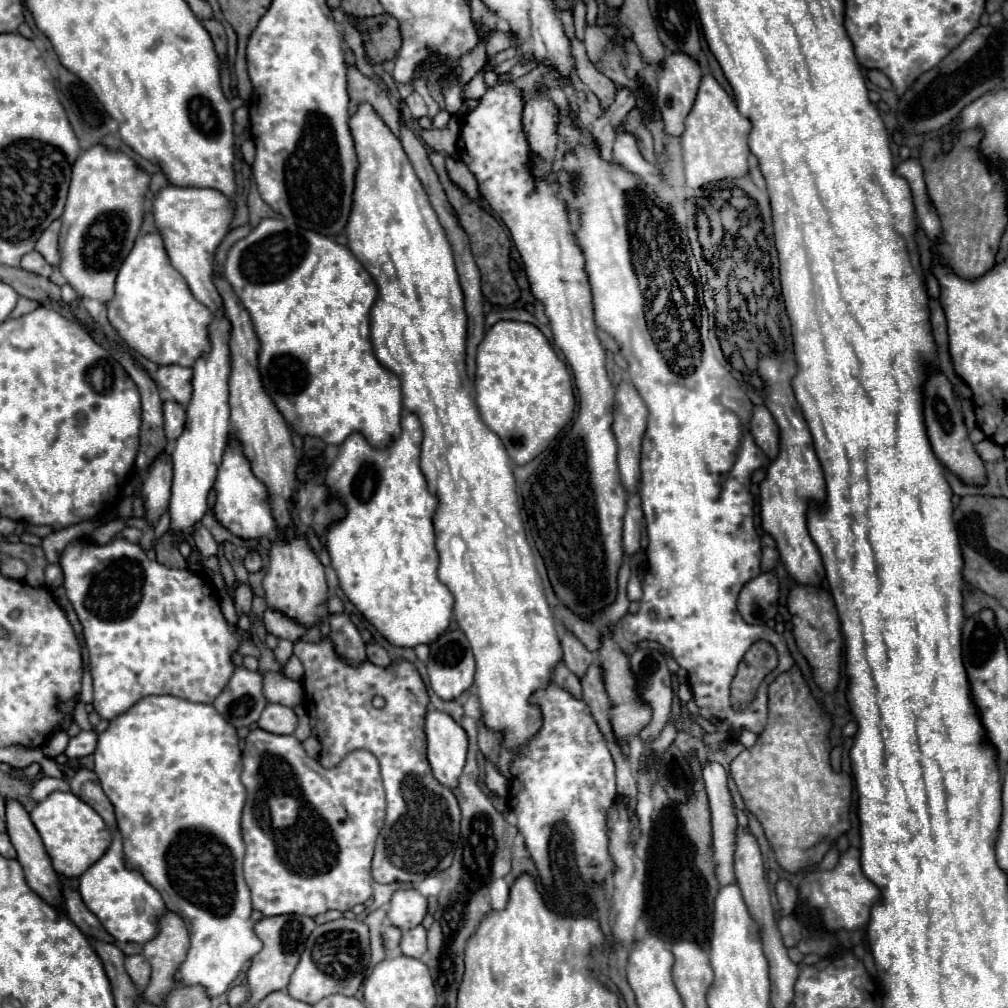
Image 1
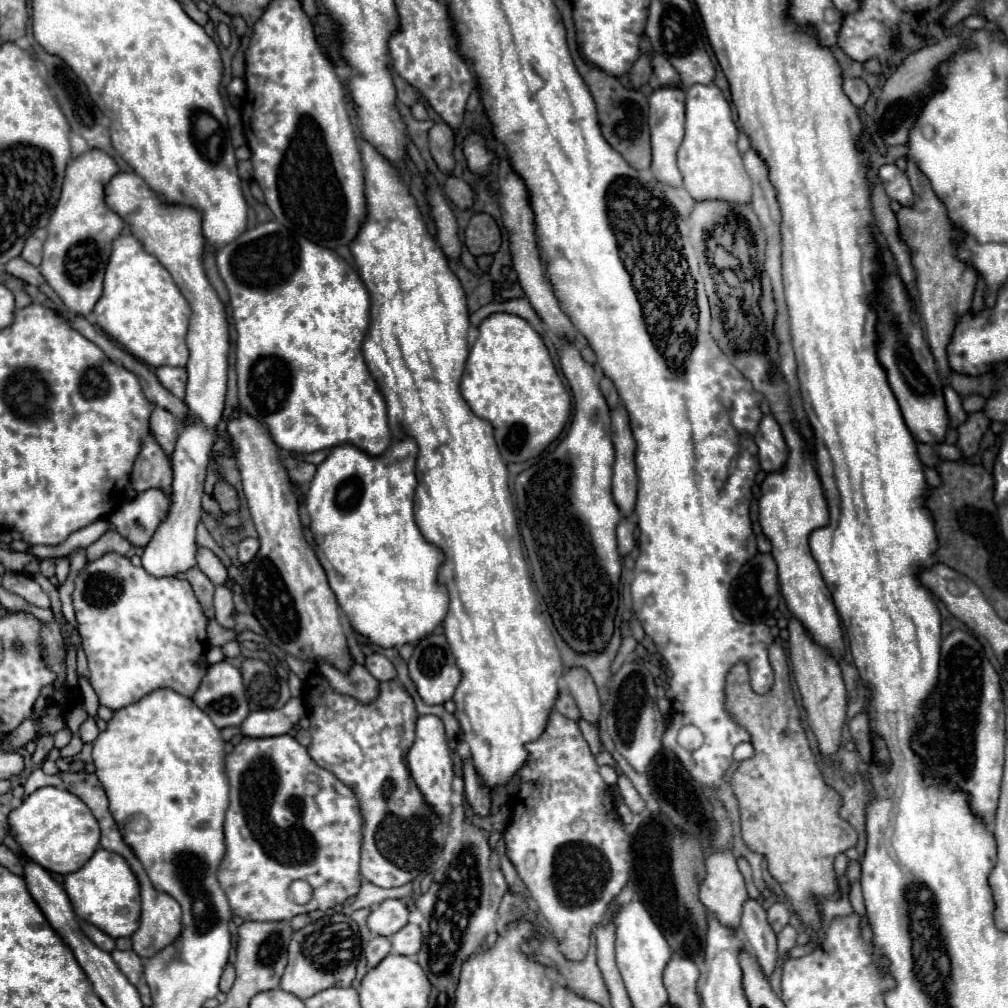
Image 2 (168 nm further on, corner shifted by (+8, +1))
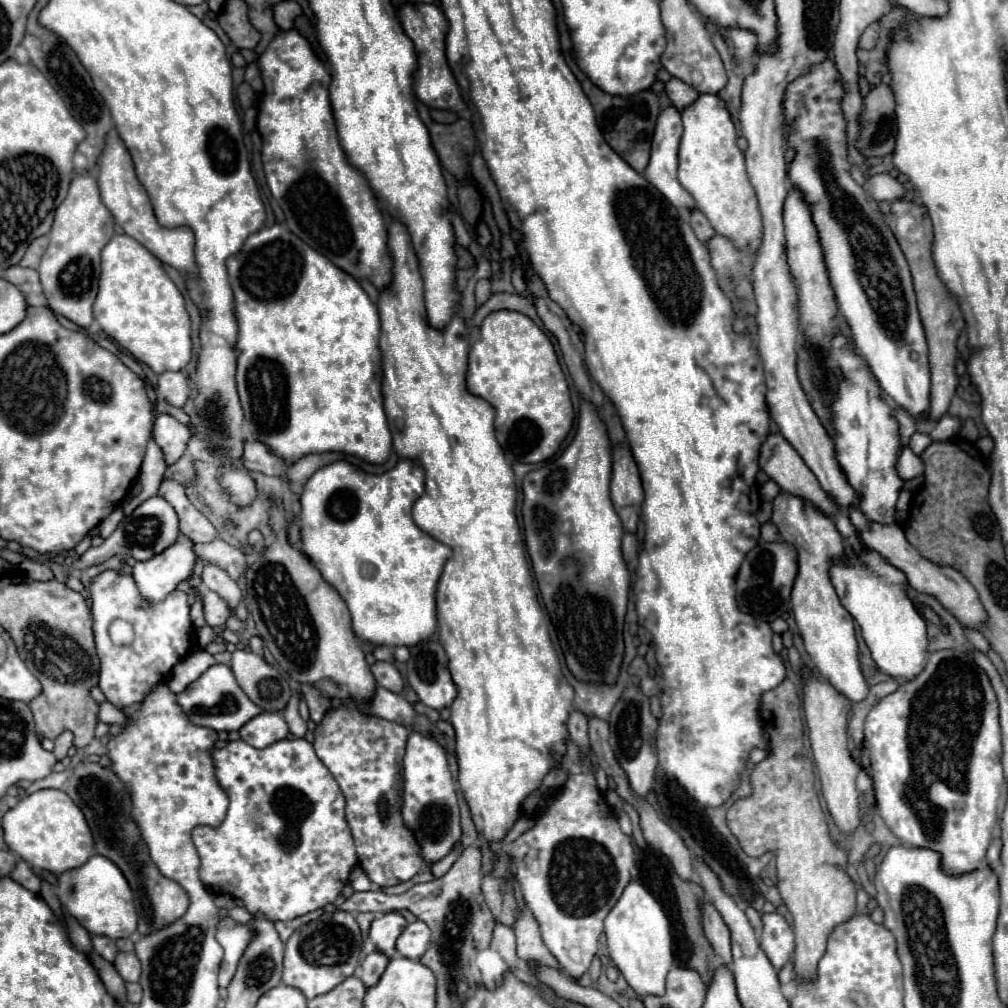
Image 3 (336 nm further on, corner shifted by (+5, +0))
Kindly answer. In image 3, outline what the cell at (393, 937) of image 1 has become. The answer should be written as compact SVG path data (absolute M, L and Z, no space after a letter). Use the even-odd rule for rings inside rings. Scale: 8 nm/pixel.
M373 950L371 954L367 954L367 956L363 958L363 962L361 962L363 984L365 984L365 986L373 986L373 984L381 978L387 962L389 962L389 958L387 958L383 952L379 952L379 950Z

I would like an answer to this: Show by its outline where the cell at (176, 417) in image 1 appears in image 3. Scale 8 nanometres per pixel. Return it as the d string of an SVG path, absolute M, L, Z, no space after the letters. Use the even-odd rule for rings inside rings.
M157 414L153 438L159 444L159 448L163 450L167 464L173 464L175 460L179 460L183 456L189 436L191 436L189 428L183 426L181 422L177 422L173 416Z

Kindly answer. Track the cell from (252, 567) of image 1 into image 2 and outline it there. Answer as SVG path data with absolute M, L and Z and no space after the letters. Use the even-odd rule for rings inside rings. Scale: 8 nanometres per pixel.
M254 537L242 539L240 545L238 545L238 557L240 557L240 563L248 563L248 561L258 553L258 547L260 547L258 539L254 539Z

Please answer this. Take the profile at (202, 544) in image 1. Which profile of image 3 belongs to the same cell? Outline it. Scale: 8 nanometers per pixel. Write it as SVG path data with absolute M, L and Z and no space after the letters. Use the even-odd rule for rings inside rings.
M205 564L203 566L203 584L209 588L209 590L215 590L223 600L227 600L227 604L231 606L231 610L235 610L235 606L239 604L239 600L243 598L237 582L219 566L215 564Z

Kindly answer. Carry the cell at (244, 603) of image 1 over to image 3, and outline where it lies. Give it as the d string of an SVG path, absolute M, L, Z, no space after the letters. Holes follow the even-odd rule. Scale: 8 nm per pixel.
M203 590L203 606L205 606L205 620L209 626L225 628L227 618L231 616L229 604L215 592Z

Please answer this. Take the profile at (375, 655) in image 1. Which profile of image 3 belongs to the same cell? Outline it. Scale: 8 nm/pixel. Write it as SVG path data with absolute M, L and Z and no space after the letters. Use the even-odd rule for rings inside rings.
M375 662L371 666L371 672L373 672L379 686L383 686L391 692L397 692L397 694L403 692L403 678L393 662Z

